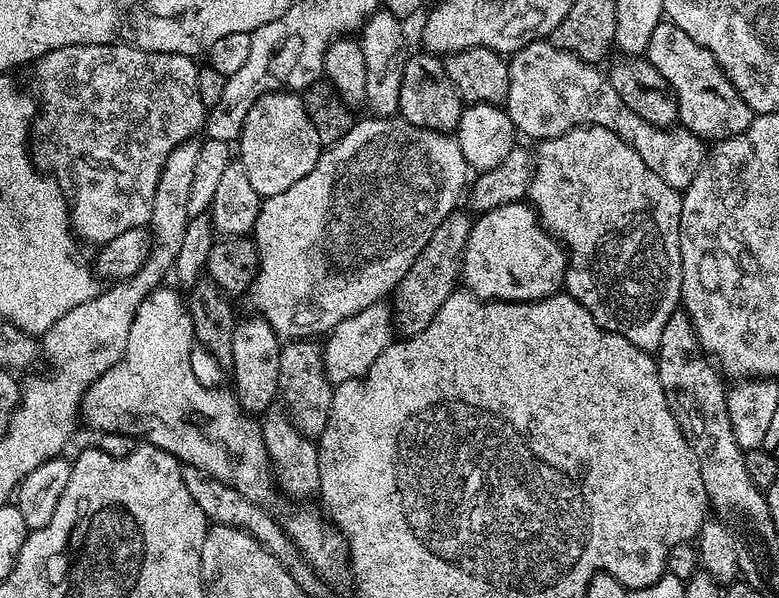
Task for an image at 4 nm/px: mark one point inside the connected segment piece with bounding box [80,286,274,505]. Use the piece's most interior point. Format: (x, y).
(152, 393)

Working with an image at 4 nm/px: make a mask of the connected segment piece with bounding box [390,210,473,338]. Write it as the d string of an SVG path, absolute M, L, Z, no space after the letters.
M463 211L451 212L442 222L442 226L434 230L430 242L426 242L422 254L414 258L414 266L406 270L406 278L402 278L402 282L391 297L394 328L401 337L422 334L422 330L430 326L434 314L438 314L442 302L446 302L446 298L450 298L450 294L457 291L460 267L466 250L466 238L470 238L473 221L473 217L467 211L464 211L465 213Z

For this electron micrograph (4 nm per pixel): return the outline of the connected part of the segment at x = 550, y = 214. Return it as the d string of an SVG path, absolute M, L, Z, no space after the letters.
M588 125L586 128L571 128L566 134L555 136L549 140L541 140L535 145L534 159L536 169L532 172L532 181L528 187L527 203L531 204L540 217L540 223L549 236L556 237L564 245L568 254L568 268L564 271L564 288L567 295L573 296L582 306L586 306L588 315L598 326L608 332L617 332L622 338L634 342L642 351L652 354L662 342L662 330L666 322L670 322L672 315L681 307L680 287L682 286L682 258L680 257L680 215L682 214L681 193L677 189L666 186L642 158L638 158L636 151L628 145L618 134L606 130L602 126Z

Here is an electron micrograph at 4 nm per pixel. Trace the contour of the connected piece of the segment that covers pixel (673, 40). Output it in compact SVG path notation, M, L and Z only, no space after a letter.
M662 22L654 26L646 59L674 90L680 111L679 123L701 140L719 142L727 136L742 134L750 126L754 113L750 106L746 106L739 90L728 81L714 54L698 46L698 42L694 42L694 38L690 38L690 34L686 34L686 30L682 30L677 24Z

